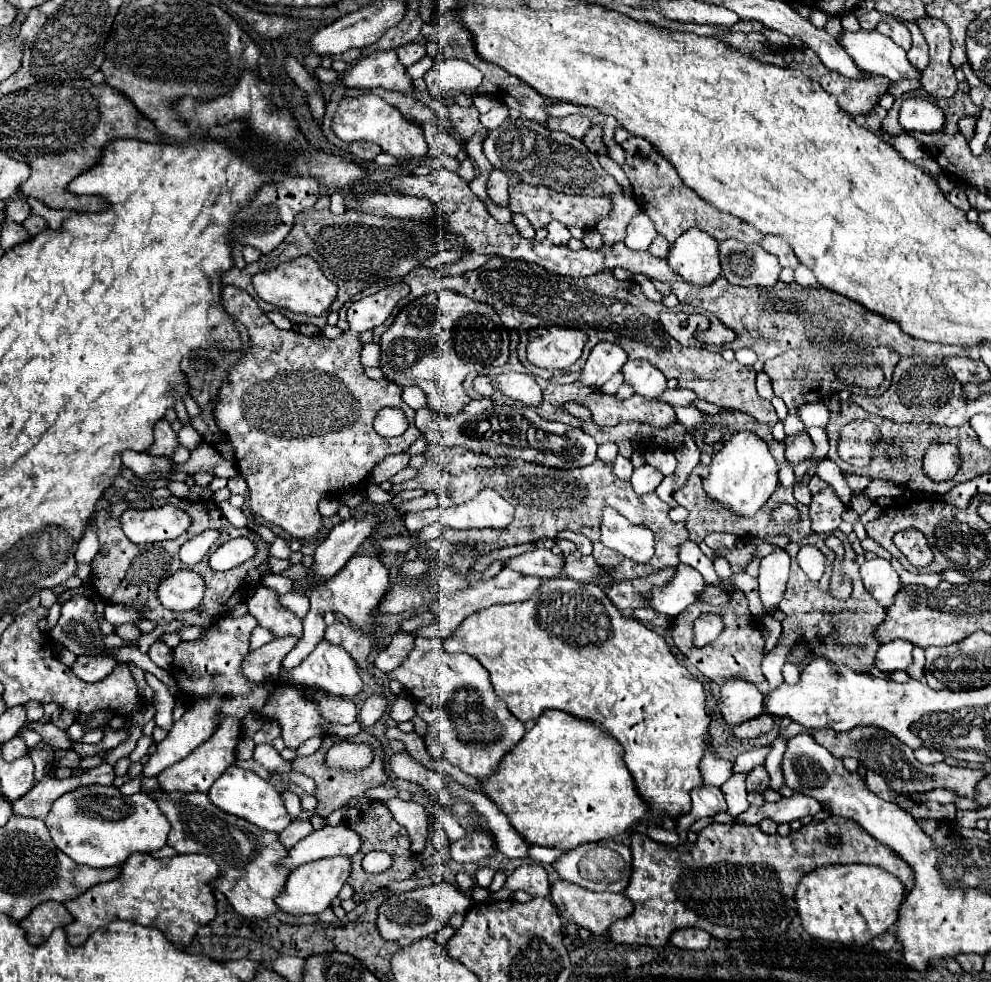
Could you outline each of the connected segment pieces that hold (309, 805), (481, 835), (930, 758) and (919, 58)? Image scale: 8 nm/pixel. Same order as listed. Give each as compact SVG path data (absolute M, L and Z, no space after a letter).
M291 784L289 790L295 793L301 802L301 806L304 811L314 811L317 807L317 800L312 795L305 793L301 787L295 784Z
M471 829L451 847L451 857L459 863L477 863L495 853L495 841L485 829Z
M921 747L915 751L915 757L919 763L939 763L945 759L945 755L941 751L933 751L933 749L927 749L927 747Z
M905 21L905 27L911 31L911 37L913 37L913 47L909 49L907 57L911 59L911 63L913 63L915 67L919 67L919 69L923 71L923 69L927 67L927 63L929 63L929 55L927 55L929 47L927 47L927 41L925 41L921 29L917 27L917 23Z

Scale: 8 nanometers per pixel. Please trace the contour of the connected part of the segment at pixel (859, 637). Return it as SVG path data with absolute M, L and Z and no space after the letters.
M789 543L785 547L793 563L791 563L791 575L789 575L783 599L779 603L779 609L785 613L783 637L791 633L797 635L795 645L787 653L787 659L795 665L803 665L803 663L809 663L811 659L825 657L835 665L847 665L855 671L867 673L867 669L873 665L875 651L879 649L879 643L875 641L873 631L885 619L885 609L879 603L875 603L875 599L865 591L861 579L855 579L853 593L847 601L833 599L827 591L831 567L827 567L825 575L819 581L811 581L795 563L795 555L799 553L799 549L801 549L801 543Z

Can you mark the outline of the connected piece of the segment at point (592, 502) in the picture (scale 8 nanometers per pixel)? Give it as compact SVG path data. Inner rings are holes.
M427 445L427 455L431 455L431 459L419 469L419 477L401 485L393 485L389 493L397 495L405 489L425 489L439 497L441 507L453 507L469 499L475 499L483 489L489 487L515 507L515 519L507 527L507 535L491 535L491 543L497 543L497 547L523 545L529 541L535 543L539 539L555 539L565 529L575 531L585 535L593 543L595 561L611 573L613 581L621 583L621 581L633 581L639 577L649 577L663 567L677 567L679 545L689 539L683 523L669 521L667 503L663 503L655 493L637 495L631 489L629 481L615 479L615 475L611 475L611 465L599 459L583 469L555 471L555 469L527 463L527 461L525 465L519 465L519 463L497 465L497 463L491 463L487 455L475 455L471 451L453 453L453 447L445 449L445 447ZM605 505L611 505L613 509L617 509L631 523L645 525L655 533L655 555L647 565L637 565L627 557L619 555L617 551L607 549L601 543L599 525L601 525L601 507Z

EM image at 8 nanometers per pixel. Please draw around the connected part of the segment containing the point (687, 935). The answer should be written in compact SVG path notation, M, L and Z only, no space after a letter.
M695 927L679 929L671 935L671 943L679 949L703 949L709 945L709 941L711 941L711 935L703 929L695 929Z

